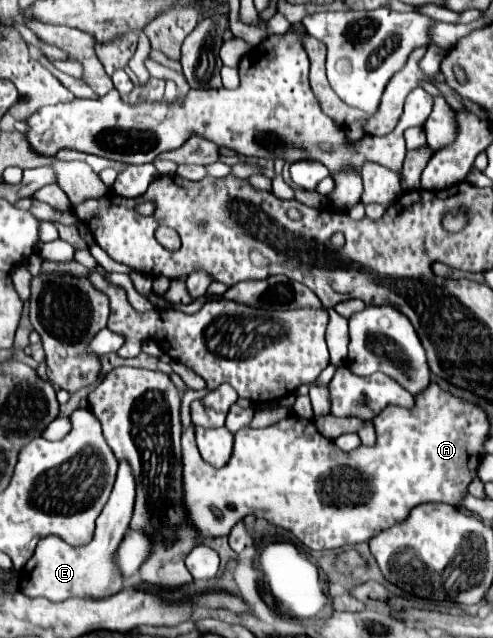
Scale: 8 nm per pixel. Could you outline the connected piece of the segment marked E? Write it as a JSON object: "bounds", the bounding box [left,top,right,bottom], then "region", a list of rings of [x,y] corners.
{"bounds":[20,463,134,603],"region":[[[120,463],[118,477],[112,489],[112,495],[102,509],[100,517],[96,519],[96,531],[90,543],[72,547],[64,543],[56,535],[48,535],[38,541],[36,553],[20,571],[20,591],[26,597],[46,597],[54,603],[64,601],[68,597],[82,597],[82,599],[104,599],[120,593],[124,589],[124,577],[116,563],[116,553],[124,535],[130,527],[132,507],[134,507],[134,481],[128,463]]]}

